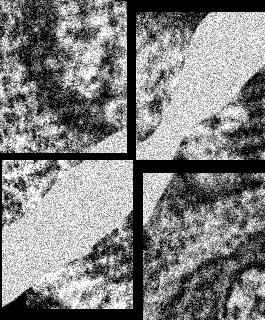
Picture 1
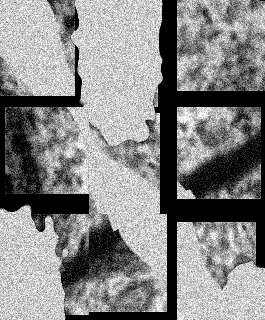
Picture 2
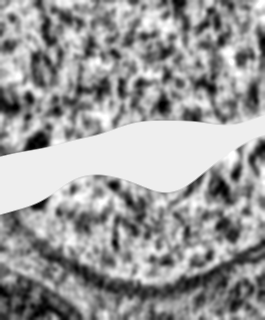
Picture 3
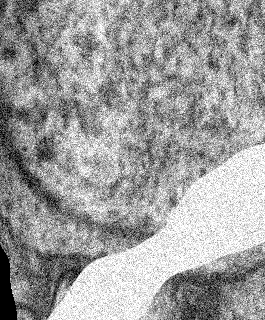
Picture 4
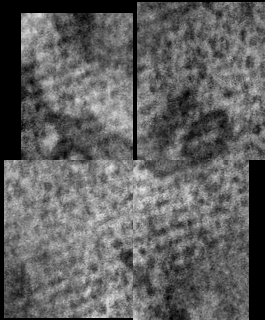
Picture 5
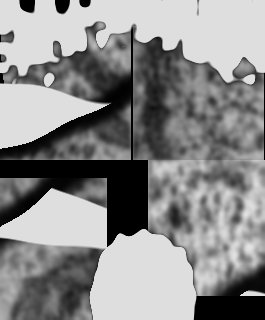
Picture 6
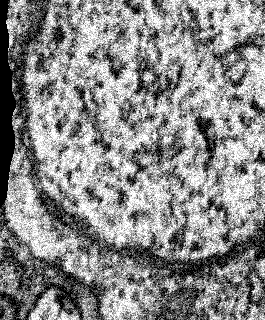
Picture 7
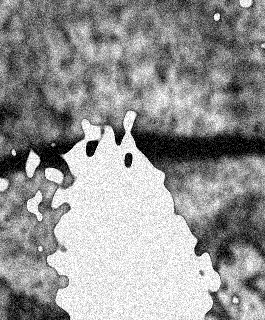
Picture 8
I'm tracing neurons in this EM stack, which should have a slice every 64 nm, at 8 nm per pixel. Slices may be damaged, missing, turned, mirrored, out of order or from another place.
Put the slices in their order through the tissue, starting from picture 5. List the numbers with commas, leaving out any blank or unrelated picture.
5, 1, 8, 6, 2, 7, 4, 3

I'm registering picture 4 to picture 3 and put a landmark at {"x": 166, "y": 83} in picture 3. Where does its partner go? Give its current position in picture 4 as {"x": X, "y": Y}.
{"x": 171, "y": 83}

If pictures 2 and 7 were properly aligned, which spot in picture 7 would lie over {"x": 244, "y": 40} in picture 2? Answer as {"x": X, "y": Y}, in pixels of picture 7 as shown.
{"x": 249, "y": 37}

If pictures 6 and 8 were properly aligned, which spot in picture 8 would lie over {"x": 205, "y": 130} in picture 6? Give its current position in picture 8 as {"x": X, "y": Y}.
{"x": 53, "y": 129}

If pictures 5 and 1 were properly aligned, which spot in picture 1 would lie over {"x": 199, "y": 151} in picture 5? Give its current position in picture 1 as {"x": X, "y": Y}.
{"x": 115, "y": 272}

